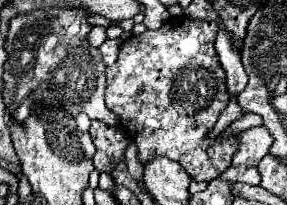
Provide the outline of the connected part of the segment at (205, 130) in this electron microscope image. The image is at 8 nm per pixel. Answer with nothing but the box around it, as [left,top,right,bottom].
[106,16,238,182]

